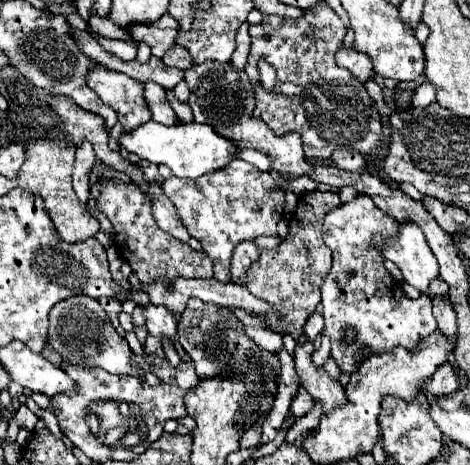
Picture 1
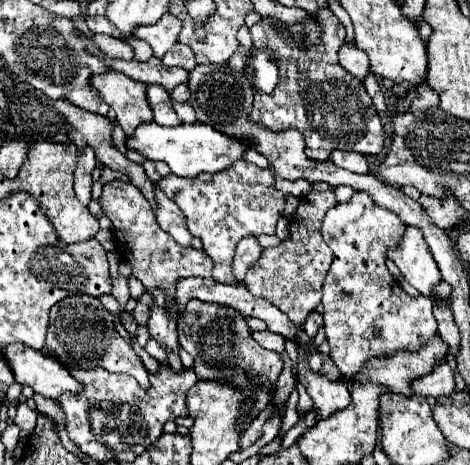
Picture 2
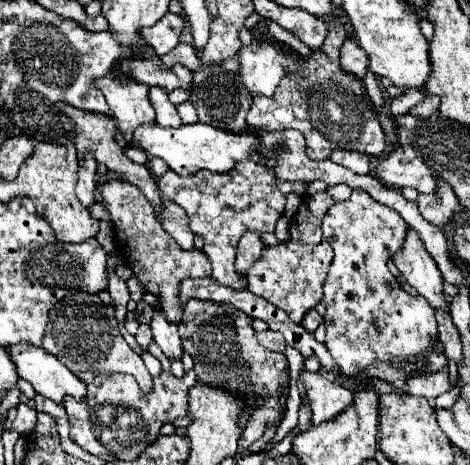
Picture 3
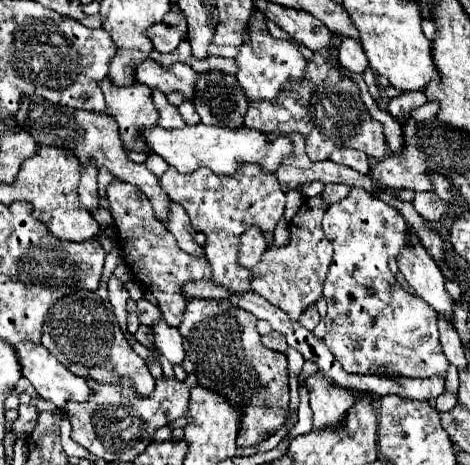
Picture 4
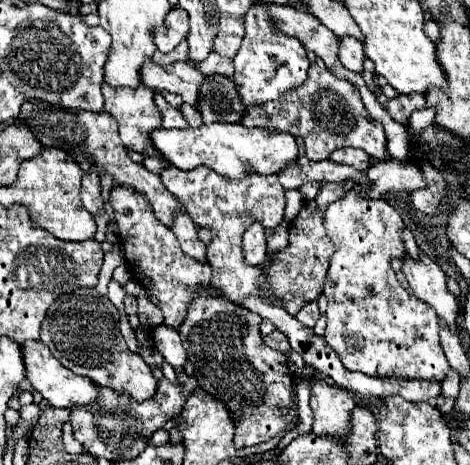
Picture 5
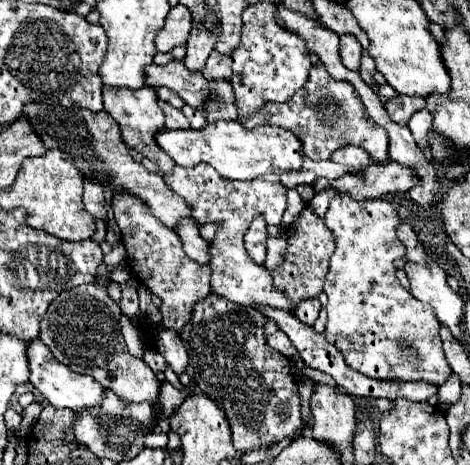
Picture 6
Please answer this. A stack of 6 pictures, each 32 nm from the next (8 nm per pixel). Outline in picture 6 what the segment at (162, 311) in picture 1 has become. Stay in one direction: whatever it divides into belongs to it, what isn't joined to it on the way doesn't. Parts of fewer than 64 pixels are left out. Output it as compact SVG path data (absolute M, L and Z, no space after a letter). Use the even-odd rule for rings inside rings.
M166 328L160 332L158 340L156 340L156 348L158 352L166 358L168 366L174 370L174 374L182 376L188 368L188 352L180 340L180 336L176 332L168 332Z

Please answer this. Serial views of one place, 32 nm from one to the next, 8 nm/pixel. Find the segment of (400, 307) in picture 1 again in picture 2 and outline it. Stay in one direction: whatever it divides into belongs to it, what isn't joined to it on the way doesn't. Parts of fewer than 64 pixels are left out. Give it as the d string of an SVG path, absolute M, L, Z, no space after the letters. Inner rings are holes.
M354 192L354 196L344 202L330 208L330 212L324 216L322 222L322 236L328 242L328 246L334 252L334 260L330 266L330 272L322 286L322 306L324 306L324 330L326 340L330 344L330 356L342 376L352 378L360 368L374 360L374 358L388 358L390 354L398 352L418 352L428 344L428 340L436 334L436 320L432 314L432 302L424 296L408 296L400 284L392 278L392 274L386 268L388 250L394 250L396 244L402 242L404 236L404 222L388 210L378 206L368 194Z

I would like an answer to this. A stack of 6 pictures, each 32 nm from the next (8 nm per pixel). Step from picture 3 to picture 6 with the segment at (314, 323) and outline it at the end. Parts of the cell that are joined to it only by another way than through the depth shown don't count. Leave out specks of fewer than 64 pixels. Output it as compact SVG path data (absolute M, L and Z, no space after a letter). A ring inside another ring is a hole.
M306 298L302 304L298 304L296 308L296 316L306 324L314 324L314 320L318 318L318 312L320 312L320 300L318 298Z

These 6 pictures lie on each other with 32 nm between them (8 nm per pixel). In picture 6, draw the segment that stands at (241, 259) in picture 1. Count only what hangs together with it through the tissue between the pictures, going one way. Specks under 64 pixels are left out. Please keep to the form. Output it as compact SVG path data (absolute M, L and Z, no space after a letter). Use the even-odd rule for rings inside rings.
M256 216L244 236L246 250L256 264L264 264L266 260L266 238L268 238L268 230L266 230L264 216Z

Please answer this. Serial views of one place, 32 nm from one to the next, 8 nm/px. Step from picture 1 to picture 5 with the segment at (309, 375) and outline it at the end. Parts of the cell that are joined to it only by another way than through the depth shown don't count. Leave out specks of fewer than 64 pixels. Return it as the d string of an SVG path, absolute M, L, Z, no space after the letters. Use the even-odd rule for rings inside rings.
M312 380L310 406L314 412L312 434L332 436L336 440L346 440L352 432L352 410L354 398L342 388L328 386L326 382Z

